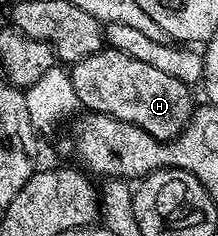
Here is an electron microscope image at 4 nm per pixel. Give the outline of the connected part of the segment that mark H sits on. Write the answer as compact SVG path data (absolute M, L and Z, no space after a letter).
M103 47L98 53L73 62L68 69L70 82L78 96L78 104L91 113L103 113L148 131L158 141L170 141L177 137L190 122L196 102L191 86L180 79L164 75L164 71L140 63L132 55Z

